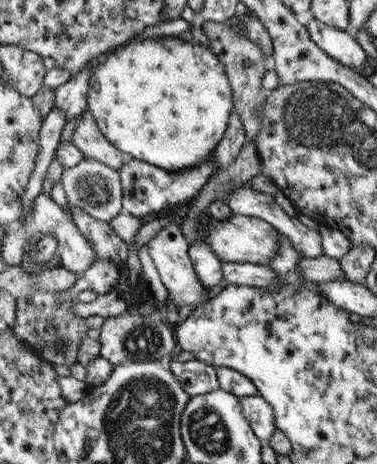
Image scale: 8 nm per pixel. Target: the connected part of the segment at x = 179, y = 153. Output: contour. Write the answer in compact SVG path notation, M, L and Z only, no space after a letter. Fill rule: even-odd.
M159 36L158 38L144 38L143 40L135 37L125 45L121 45L119 49L107 53L105 59L90 71L92 74L90 74L90 89L87 94L88 109L92 112L98 129L103 133L103 136L124 153L127 159L142 160L169 172L182 172L182 170L188 170L188 168L196 168L198 164L208 160L215 153L220 140L224 138L224 132L228 128L230 116L233 115L234 110L233 100L231 100L232 88L223 64L209 47L203 47L194 41L185 41L180 36Z

